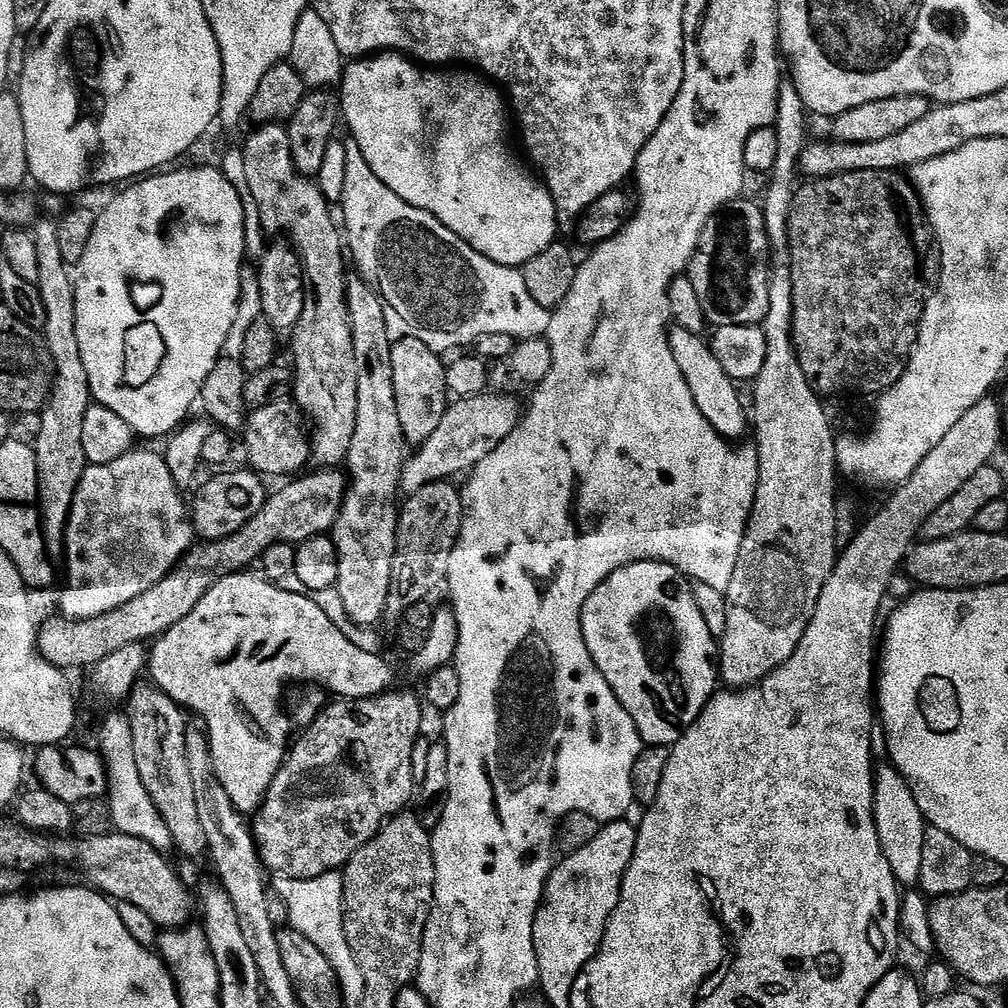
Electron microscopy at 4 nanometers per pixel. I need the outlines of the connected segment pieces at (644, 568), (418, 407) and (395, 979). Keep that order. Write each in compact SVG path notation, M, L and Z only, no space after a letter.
M639 560L607 576L594 594L586 598L580 612L580 630L592 655L591 660L633 716L641 738L648 746L678 743L681 734L704 713L704 707L717 691L718 636L712 633L707 618L695 604L696 596L691 586L689 577L673 564L662 560Z
M403 335L398 339L400 340L393 346L388 364L392 370L400 422L406 441L409 445L419 446L434 434L450 406L447 367L443 357L420 338Z
M393 816L380 833L361 848L343 869L344 910L346 913L347 943L352 943L360 963L362 984L372 984L372 996L392 1004L391 995L409 987L417 979L423 954L424 934L432 915L435 898L436 854L434 836L424 829L416 816Z

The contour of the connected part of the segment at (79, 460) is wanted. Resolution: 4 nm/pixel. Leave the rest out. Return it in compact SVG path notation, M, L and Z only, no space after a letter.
M73 364L72 373L61 371L57 375L52 395L42 412L44 421L40 424L40 437L34 440L40 470L38 508L42 513L47 539L53 545L65 543L76 491L80 486L80 479L84 477L84 469L89 467L88 459L84 456L82 438L84 415L90 407L88 375L83 364Z

